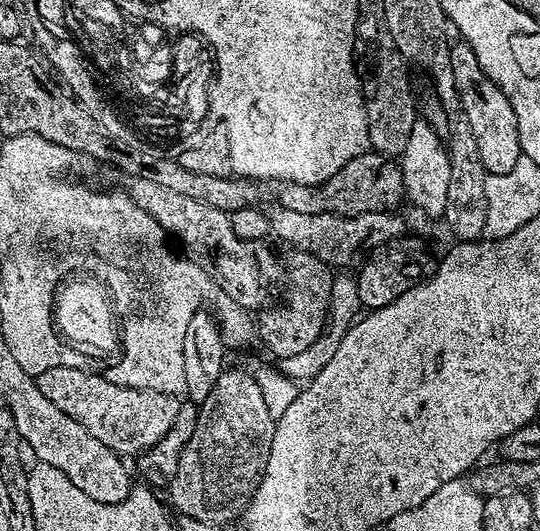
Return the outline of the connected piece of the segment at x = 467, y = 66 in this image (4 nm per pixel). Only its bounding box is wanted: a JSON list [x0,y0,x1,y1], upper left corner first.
[451,40,523,174]

